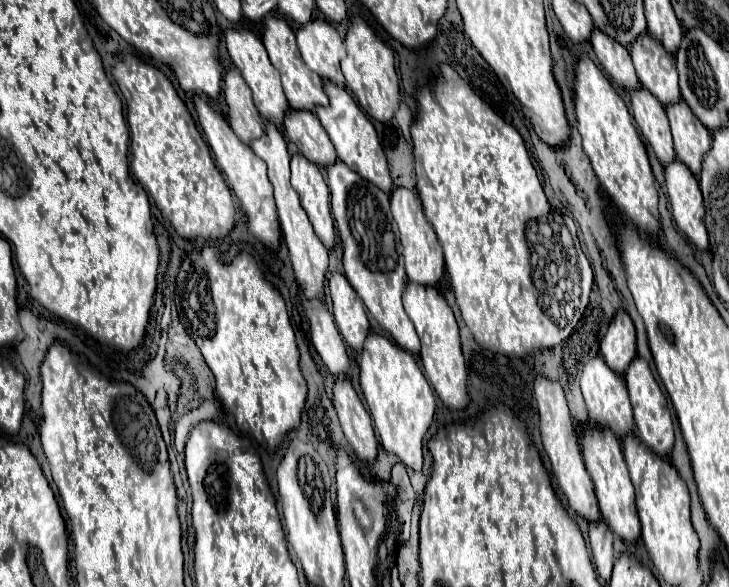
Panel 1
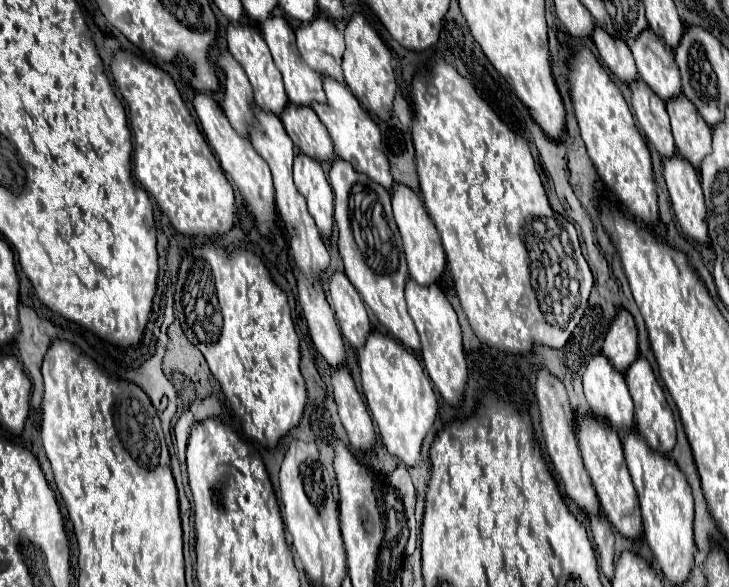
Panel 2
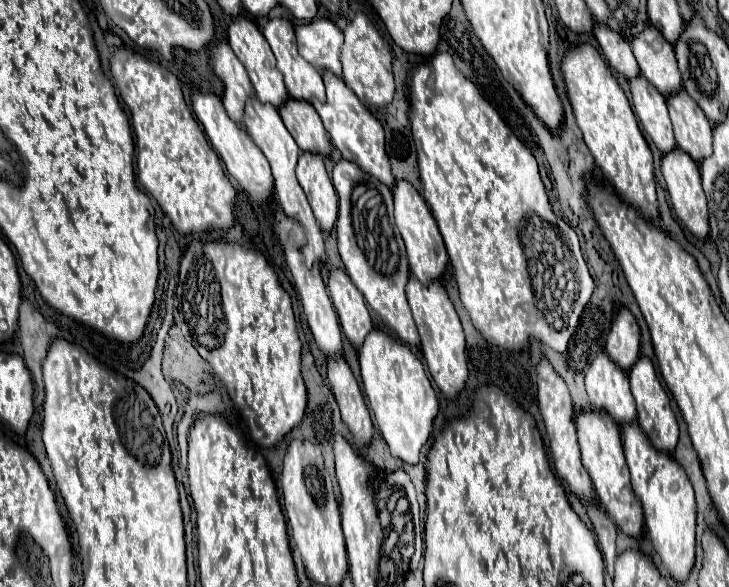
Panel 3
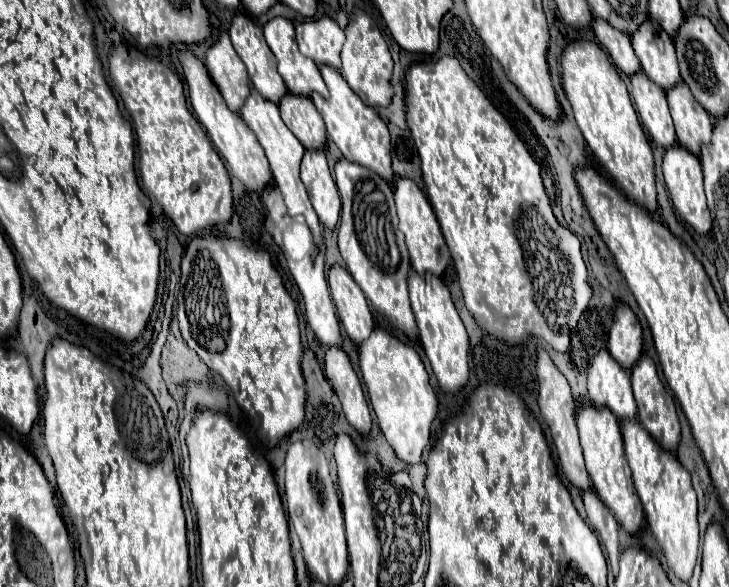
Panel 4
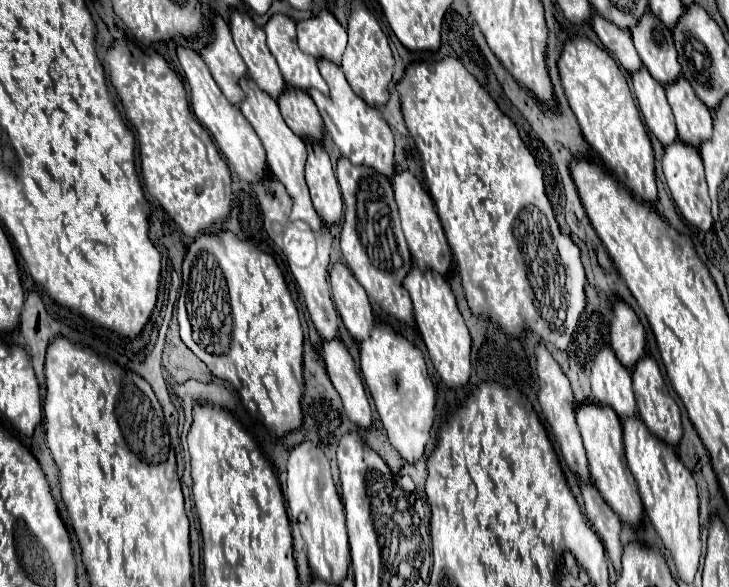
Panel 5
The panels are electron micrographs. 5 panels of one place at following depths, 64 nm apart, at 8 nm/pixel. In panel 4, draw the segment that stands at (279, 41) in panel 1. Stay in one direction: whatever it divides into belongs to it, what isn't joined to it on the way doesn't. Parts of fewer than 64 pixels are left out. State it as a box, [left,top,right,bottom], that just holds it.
[264,16,328,96]

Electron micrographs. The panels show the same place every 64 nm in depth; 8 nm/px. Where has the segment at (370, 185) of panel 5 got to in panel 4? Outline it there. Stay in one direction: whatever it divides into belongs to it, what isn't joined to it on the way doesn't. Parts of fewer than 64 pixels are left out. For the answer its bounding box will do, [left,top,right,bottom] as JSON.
[334,158,418,338]

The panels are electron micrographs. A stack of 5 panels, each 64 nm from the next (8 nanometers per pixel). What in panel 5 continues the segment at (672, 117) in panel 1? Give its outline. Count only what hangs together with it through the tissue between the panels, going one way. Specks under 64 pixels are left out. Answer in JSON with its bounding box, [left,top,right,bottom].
[666,78,712,148]

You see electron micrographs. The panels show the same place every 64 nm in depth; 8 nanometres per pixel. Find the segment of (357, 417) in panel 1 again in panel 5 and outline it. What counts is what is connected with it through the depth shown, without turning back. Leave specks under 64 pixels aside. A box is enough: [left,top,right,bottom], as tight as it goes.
[322,338,370,428]

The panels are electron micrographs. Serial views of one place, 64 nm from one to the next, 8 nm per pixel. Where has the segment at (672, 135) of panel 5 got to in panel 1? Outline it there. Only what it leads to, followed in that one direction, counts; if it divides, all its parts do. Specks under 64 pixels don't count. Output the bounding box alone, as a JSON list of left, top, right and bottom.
[632,88,674,166]

